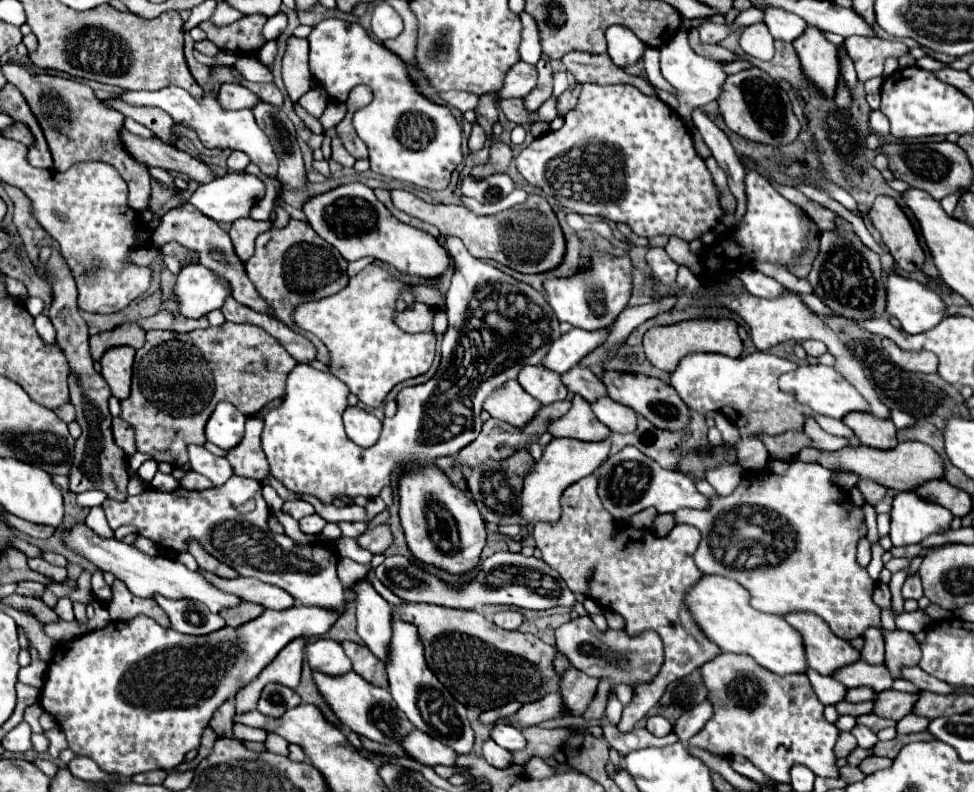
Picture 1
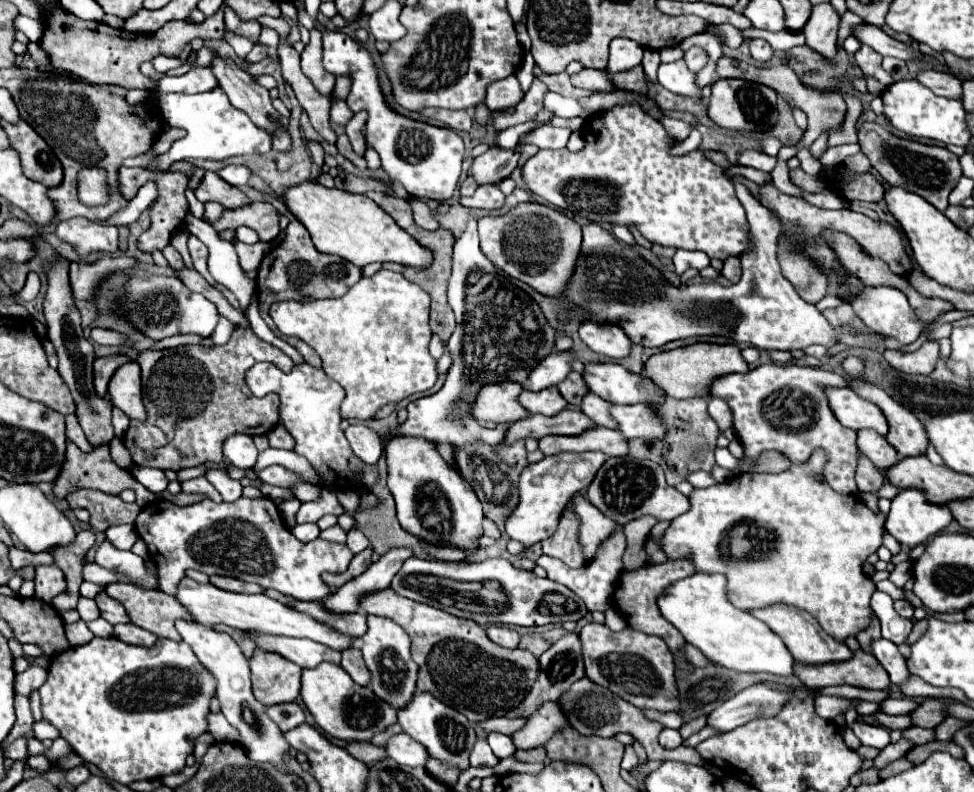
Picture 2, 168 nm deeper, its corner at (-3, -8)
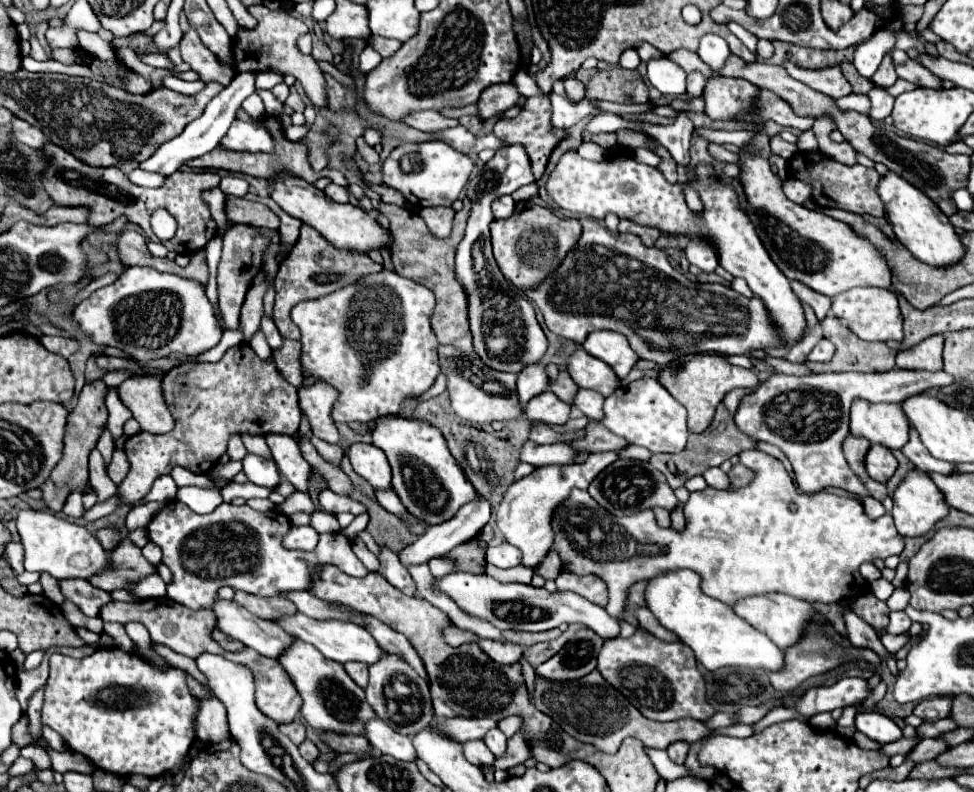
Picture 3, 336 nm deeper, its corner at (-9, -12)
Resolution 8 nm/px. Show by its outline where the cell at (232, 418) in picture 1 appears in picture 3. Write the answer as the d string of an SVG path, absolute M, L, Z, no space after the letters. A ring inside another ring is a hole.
M248 453L242 463L244 463L242 471L246 473L248 481L252 481L260 487L266 487L270 491L274 491L280 485L280 473L274 467L274 461L264 459L260 455L254 455L254 453Z

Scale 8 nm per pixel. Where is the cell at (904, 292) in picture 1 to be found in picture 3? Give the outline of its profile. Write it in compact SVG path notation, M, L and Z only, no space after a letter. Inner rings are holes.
M850 289L832 299L832 315L842 319L846 327L864 341L900 341L902 339L902 315L898 299L888 289Z

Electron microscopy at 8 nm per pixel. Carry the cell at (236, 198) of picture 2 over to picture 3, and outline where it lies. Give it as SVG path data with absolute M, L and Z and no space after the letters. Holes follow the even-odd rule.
M226 197L226 215L232 223L244 223L254 227L266 227L266 229L278 229L280 219L278 215L268 209L264 203L248 201L248 199L234 199Z

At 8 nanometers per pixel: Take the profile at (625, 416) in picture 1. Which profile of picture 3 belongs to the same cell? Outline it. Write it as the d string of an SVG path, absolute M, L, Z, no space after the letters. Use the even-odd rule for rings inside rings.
M578 389L572 403L588 417L588 419L602 419L602 403L604 403L604 397L598 395L596 391L592 389Z

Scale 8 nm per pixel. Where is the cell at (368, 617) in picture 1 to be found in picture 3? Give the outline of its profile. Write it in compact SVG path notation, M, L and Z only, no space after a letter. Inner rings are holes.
M386 653L386 659L380 659L378 663L370 665L370 681L366 687L366 701L388 727L392 727L396 733L414 737L420 731L428 729L434 717L434 707L430 699L430 689L426 681L408 665L402 663L396 655Z

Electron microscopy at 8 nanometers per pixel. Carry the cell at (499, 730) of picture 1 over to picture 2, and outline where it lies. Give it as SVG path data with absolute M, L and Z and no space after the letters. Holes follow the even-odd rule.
M490 733L488 735L488 743L494 751L494 755L498 759L506 759L506 757L512 757L516 753L516 747L512 743L512 739L508 735L502 735L502 733Z

